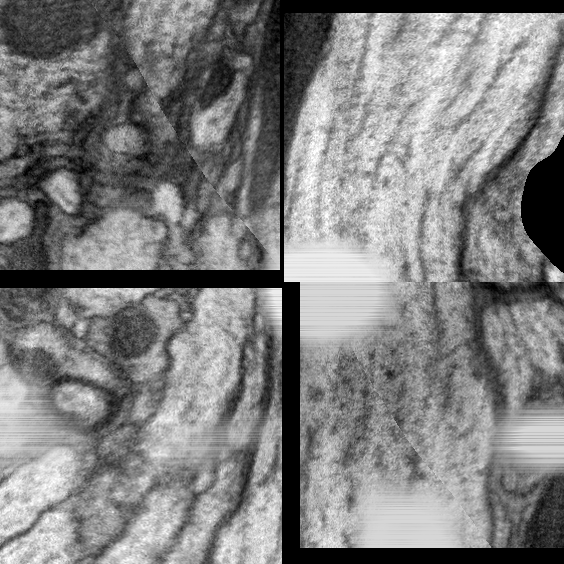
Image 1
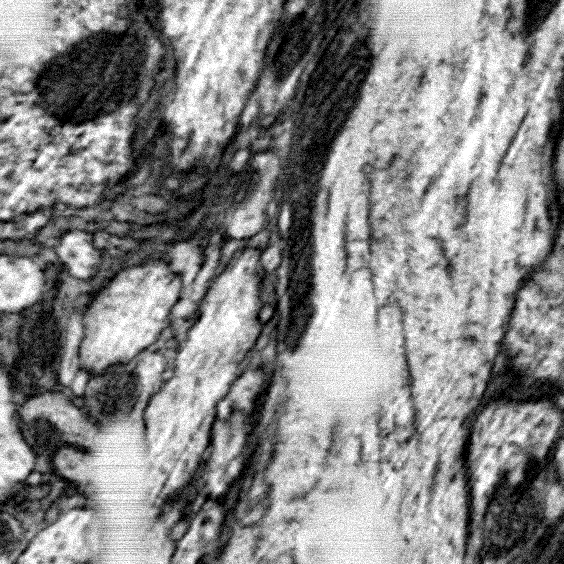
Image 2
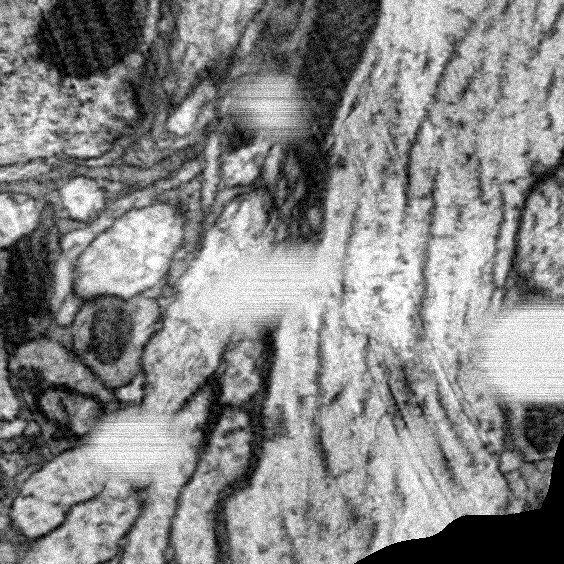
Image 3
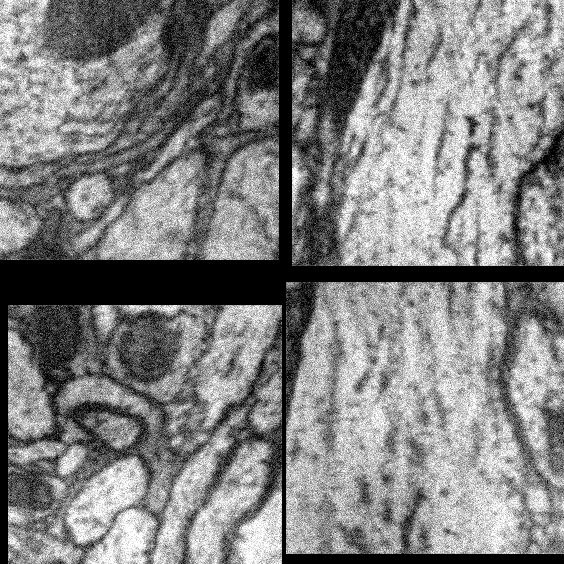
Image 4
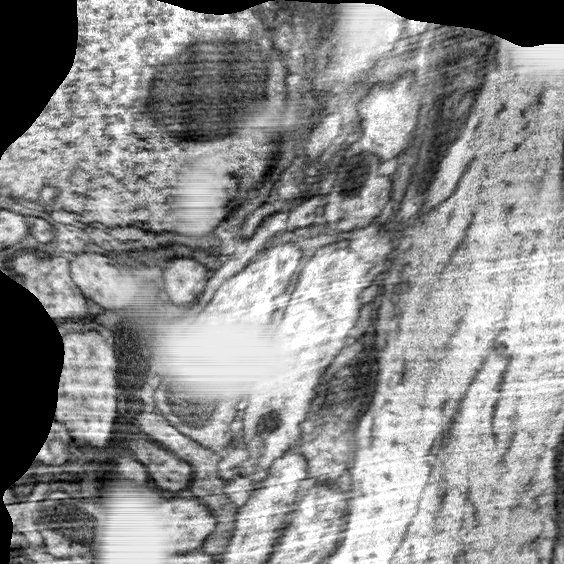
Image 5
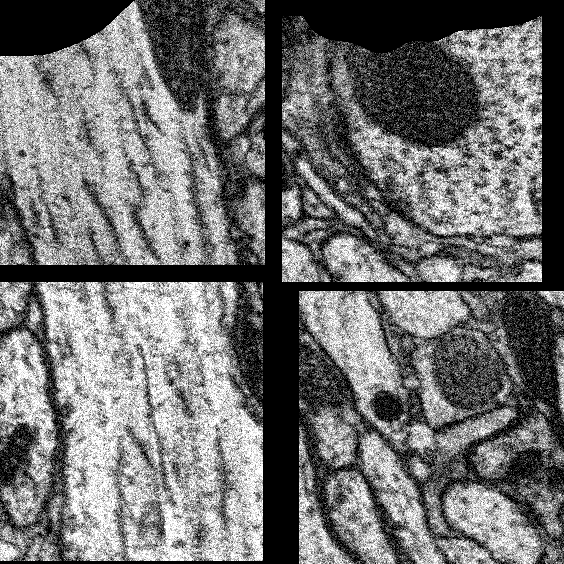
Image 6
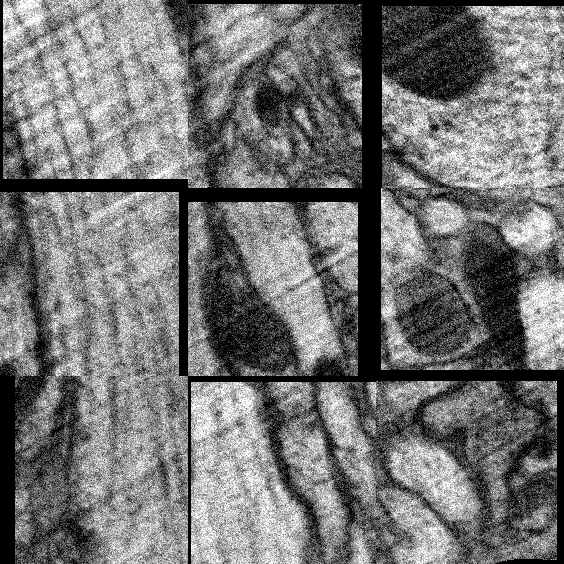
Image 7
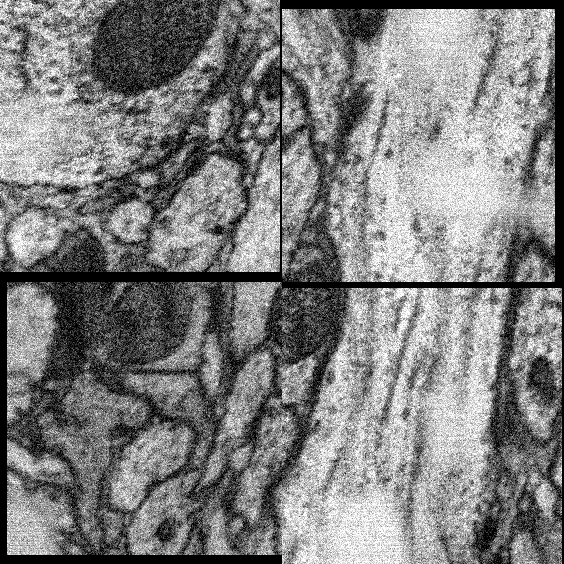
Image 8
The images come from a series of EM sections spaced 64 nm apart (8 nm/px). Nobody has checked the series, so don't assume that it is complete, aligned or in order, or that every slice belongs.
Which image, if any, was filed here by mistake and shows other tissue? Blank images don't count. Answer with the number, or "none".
none

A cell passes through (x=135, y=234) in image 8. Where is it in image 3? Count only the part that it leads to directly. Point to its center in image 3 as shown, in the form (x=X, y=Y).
(x=83, y=198)

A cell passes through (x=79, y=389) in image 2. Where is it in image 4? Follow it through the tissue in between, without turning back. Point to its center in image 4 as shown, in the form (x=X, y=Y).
(x=106, y=315)

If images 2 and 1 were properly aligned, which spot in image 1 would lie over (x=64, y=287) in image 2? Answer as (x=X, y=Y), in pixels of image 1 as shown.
(x=55, y=222)

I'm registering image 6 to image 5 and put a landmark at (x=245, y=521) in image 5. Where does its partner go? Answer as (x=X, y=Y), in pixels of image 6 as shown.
(x=418, y=510)

